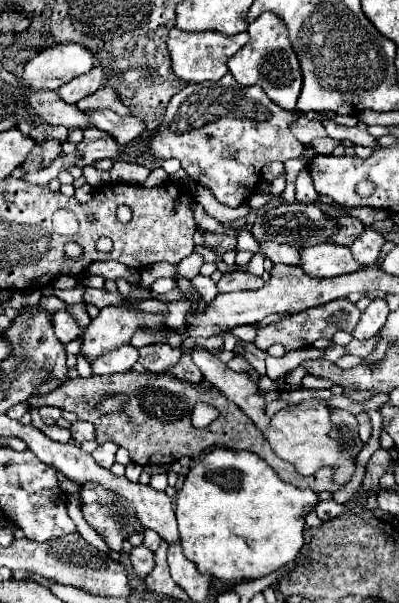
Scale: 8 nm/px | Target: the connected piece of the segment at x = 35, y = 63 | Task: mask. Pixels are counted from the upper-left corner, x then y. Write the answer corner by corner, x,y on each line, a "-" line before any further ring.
61,43
33,55
23,71
23,81
31,89
57,91
67,81
93,69
95,57
79,43

